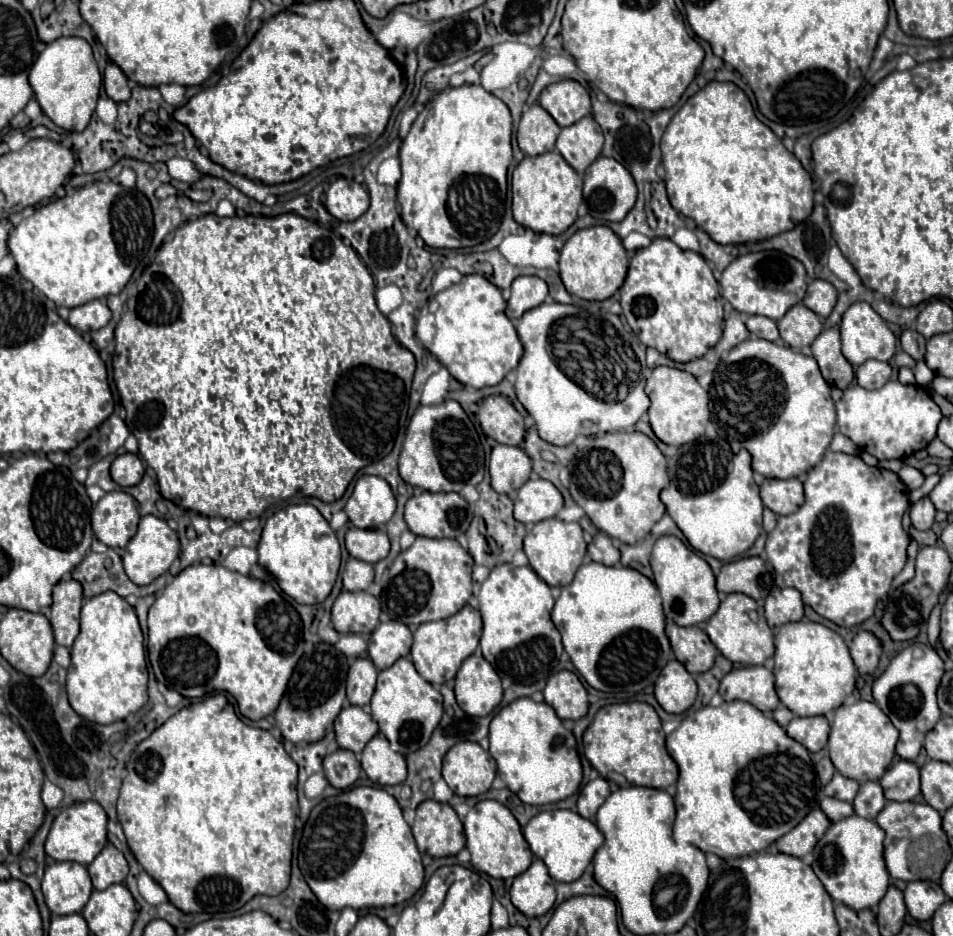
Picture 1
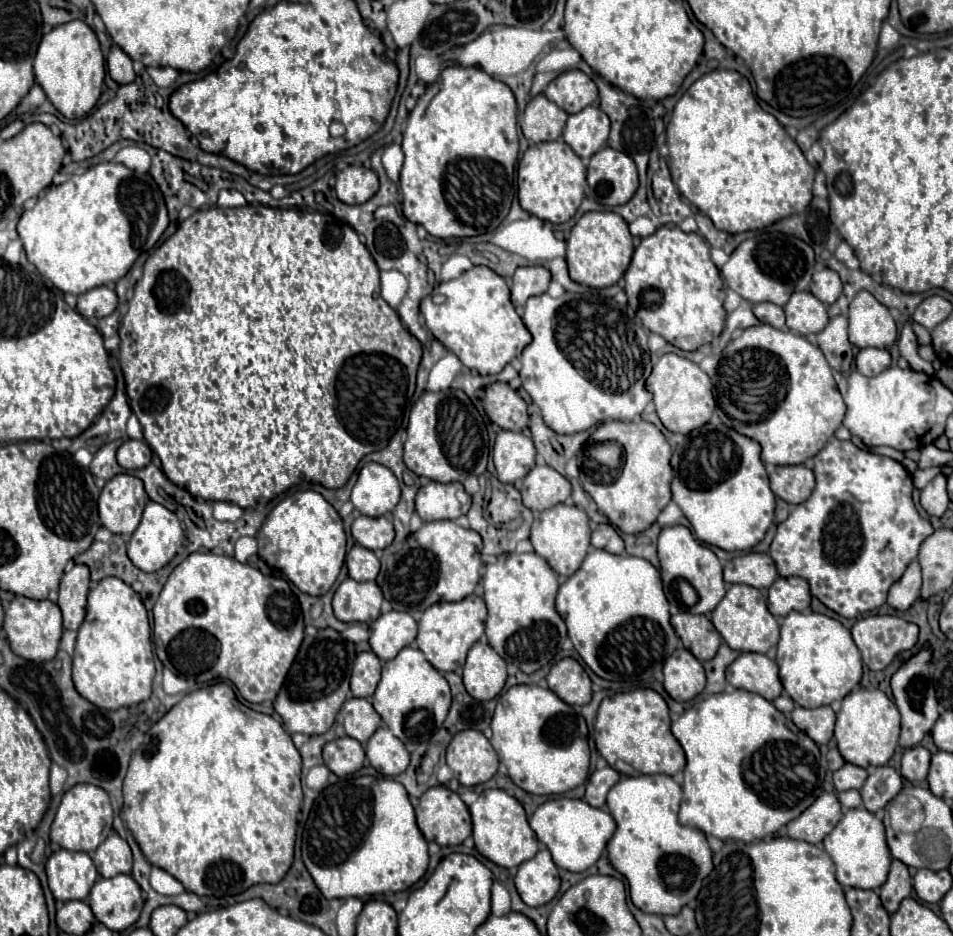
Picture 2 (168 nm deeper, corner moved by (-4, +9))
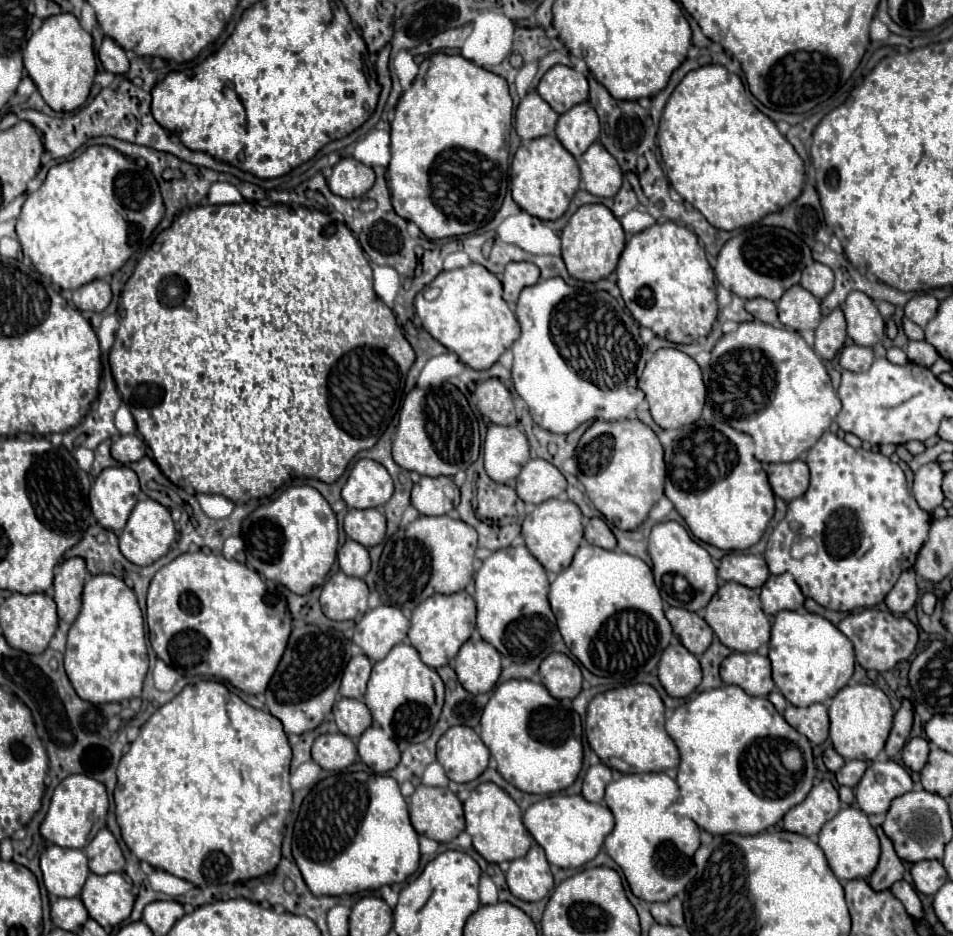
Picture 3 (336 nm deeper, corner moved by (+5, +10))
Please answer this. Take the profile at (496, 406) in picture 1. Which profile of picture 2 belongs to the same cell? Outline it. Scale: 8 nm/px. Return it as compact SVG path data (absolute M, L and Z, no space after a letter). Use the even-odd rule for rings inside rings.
M492 383L486 387L484 397L484 411L492 423L500 425L508 431L522 431L528 425L528 411L526 401L510 389L508 383Z

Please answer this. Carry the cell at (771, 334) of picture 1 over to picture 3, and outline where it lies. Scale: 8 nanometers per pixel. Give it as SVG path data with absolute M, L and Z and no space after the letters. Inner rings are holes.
M753 298L745 302L745 310L759 322L765 324L777 324L777 306L771 300L765 298Z

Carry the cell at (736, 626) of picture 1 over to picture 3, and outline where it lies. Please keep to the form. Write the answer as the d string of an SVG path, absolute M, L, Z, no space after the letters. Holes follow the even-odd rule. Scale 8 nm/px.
M725 582L717 594L711 598L711 602L705 608L705 622L713 628L721 644L725 644L729 650L735 652L757 652L759 646L769 642L771 622L761 610L761 602L755 590L737 584L737 582ZM729 584L729 586L725 586ZM765 624L767 624L767 638L765 638Z

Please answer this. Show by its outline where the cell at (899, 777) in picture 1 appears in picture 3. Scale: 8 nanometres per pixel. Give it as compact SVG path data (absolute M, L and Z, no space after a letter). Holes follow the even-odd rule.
M911 738L903 748L903 764L913 772L921 772L921 768L927 762L927 754L929 742L925 738Z

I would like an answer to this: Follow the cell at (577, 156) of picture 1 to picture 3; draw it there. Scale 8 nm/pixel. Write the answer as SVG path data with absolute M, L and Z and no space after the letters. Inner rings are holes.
M581 102L559 116L555 136L575 156L581 154L599 138L599 118L589 102Z

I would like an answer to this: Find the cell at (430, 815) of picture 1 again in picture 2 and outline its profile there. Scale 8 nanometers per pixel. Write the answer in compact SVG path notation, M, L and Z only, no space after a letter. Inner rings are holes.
M430 787L416 807L416 819L418 827L424 833L428 841L436 841L438 845L460 845L466 837L472 835L472 819L470 811L464 805L464 801L458 797L458 793L446 789L446 787Z

